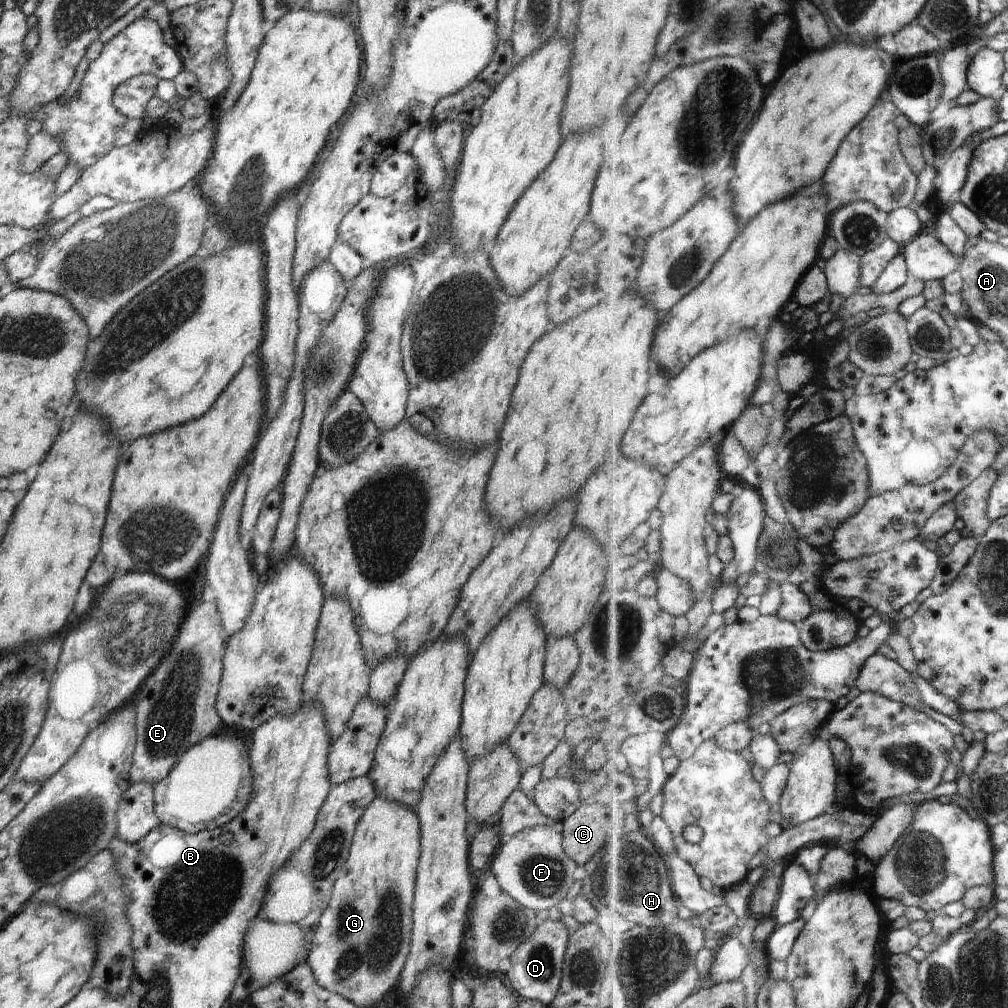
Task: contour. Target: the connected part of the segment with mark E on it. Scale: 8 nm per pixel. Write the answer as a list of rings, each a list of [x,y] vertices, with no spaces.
[[[215,602],[200,603],[200,606],[186,618],[168,654],[153,668],[150,676],[137,688],[135,709],[135,751],[129,780],[134,783],[150,783],[154,786],[164,780],[178,759],[194,745],[205,738],[216,735],[223,722],[215,709],[221,676],[226,640],[220,635],[223,624]]]

